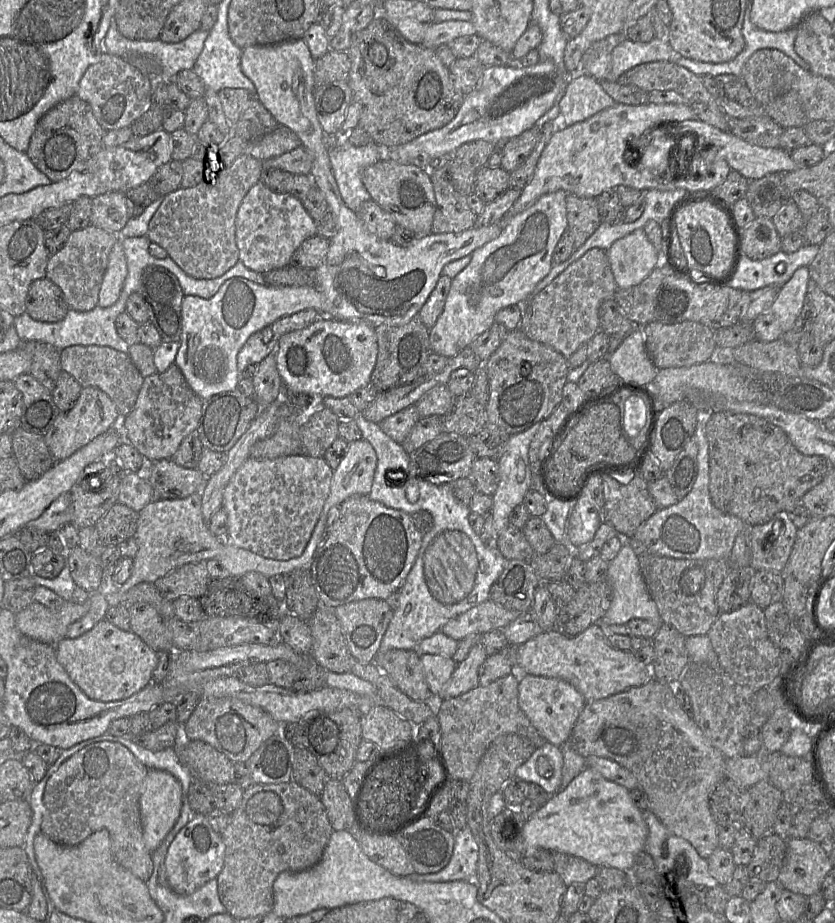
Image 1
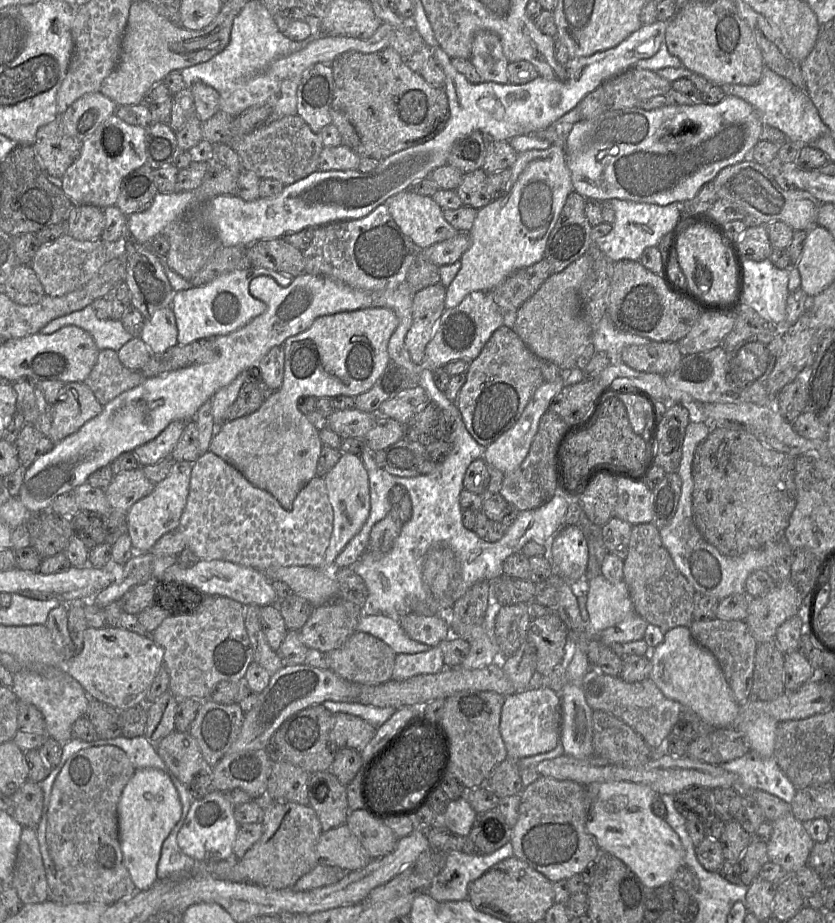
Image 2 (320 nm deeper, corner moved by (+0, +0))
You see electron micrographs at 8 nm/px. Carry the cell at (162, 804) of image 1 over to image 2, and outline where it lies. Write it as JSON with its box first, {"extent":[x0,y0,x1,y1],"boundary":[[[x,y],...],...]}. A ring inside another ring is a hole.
{"extent":[118,768,182,890],"boundary":[[[154,768],[136,770],[121,795],[118,813],[124,865],[136,890],[147,890],[157,881],[162,845],[182,814],[180,797],[170,775]]]}

